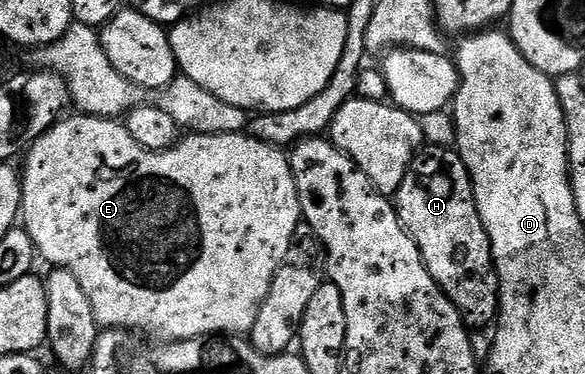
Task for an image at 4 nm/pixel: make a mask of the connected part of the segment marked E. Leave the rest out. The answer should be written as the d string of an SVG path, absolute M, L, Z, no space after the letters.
M74 113L71 119L62 117L55 122L54 126L48 128L40 138L31 143L25 152L26 168L21 168L20 178L22 181L22 209L20 212L21 226L28 232L34 242L35 252L39 256L42 255L51 264L54 269L61 269L73 275L74 279L80 285L80 289L84 289L84 293L88 293L88 301L92 305L92 313L94 320L97 321L99 328L102 329L135 329L134 327L151 327L154 331L163 331L167 340L176 339L193 339L195 337L209 337L215 333L246 333L254 325L254 316L262 302L268 297L272 281L276 277L276 273L287 262L286 254L290 251L290 246L294 243L294 234L298 231L298 223L303 222L302 210L300 209L300 197L296 189L296 181L294 174L290 168L290 156L281 147L274 147L271 143L265 143L254 138L249 133L239 133L237 135L195 135L187 134L185 137L179 138L174 146L169 147L167 151L149 151L140 145L136 145L136 141L128 133L128 129L117 118L101 119L99 115L84 115Z

